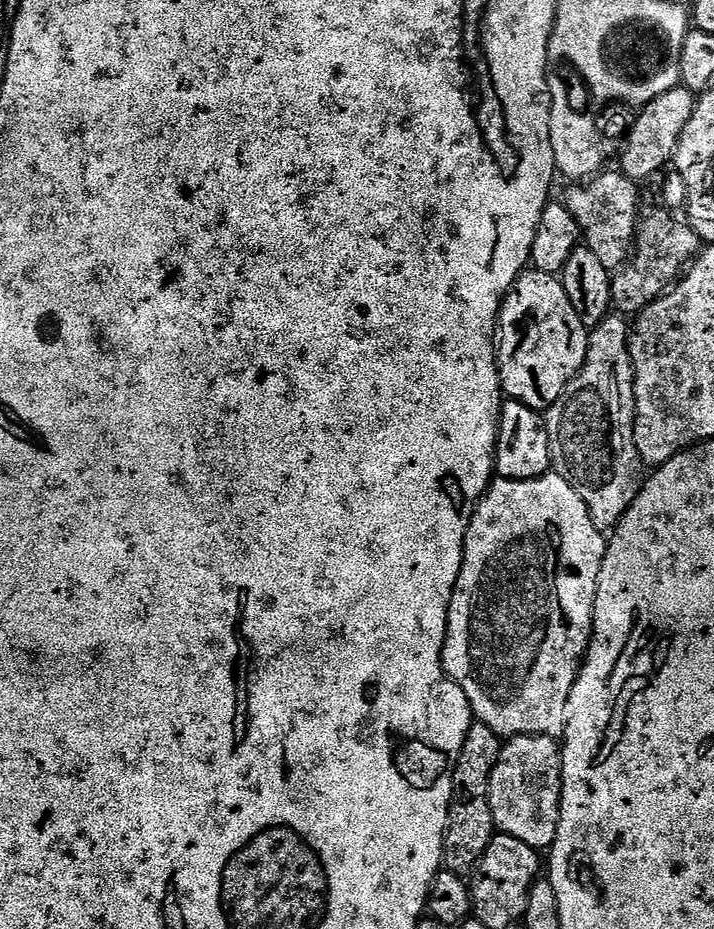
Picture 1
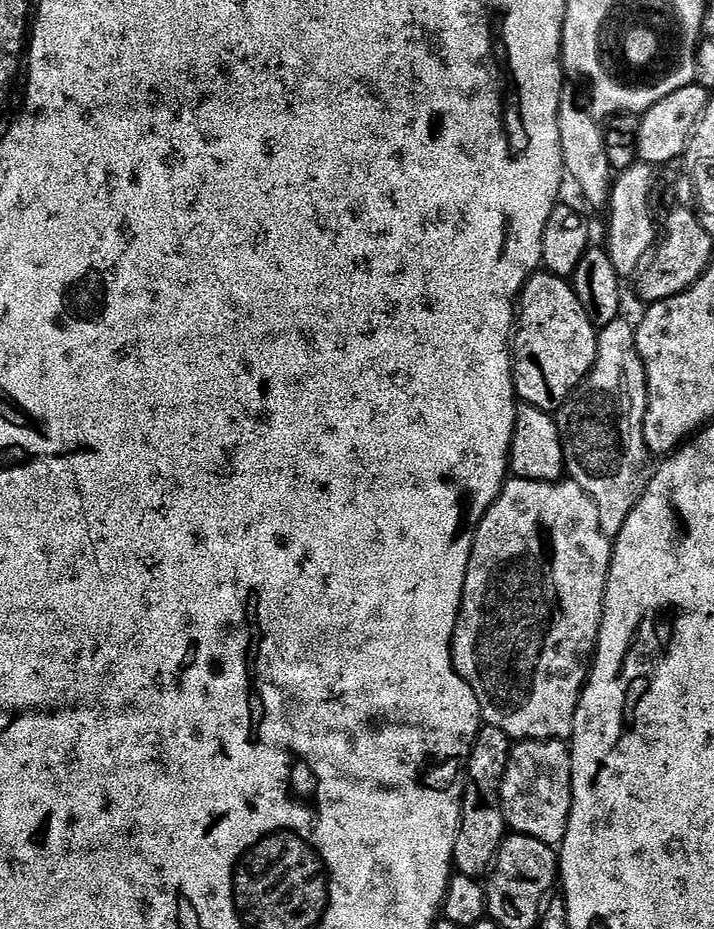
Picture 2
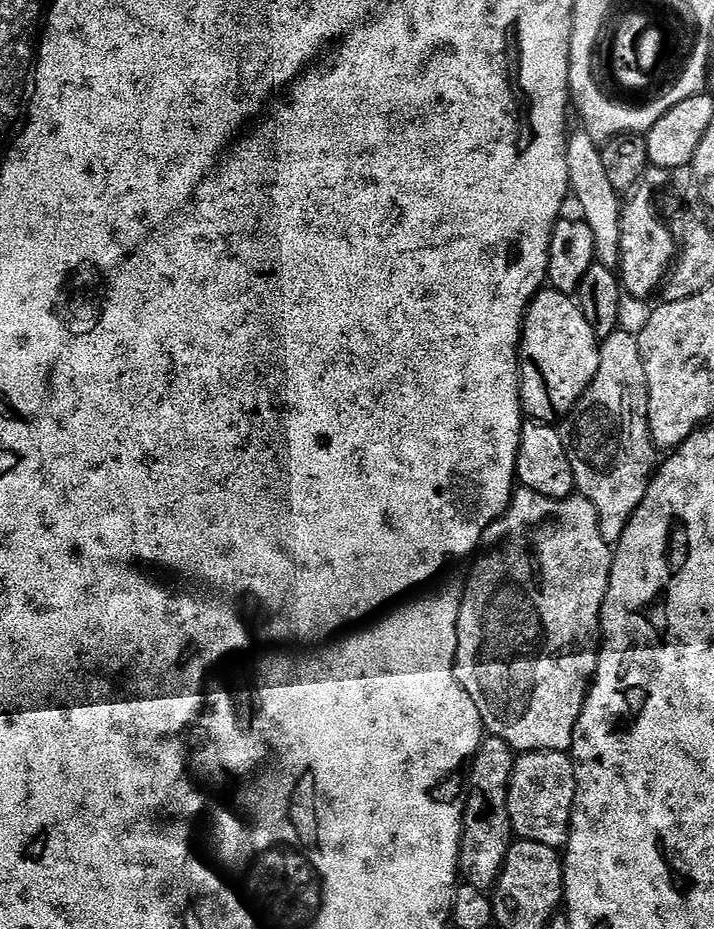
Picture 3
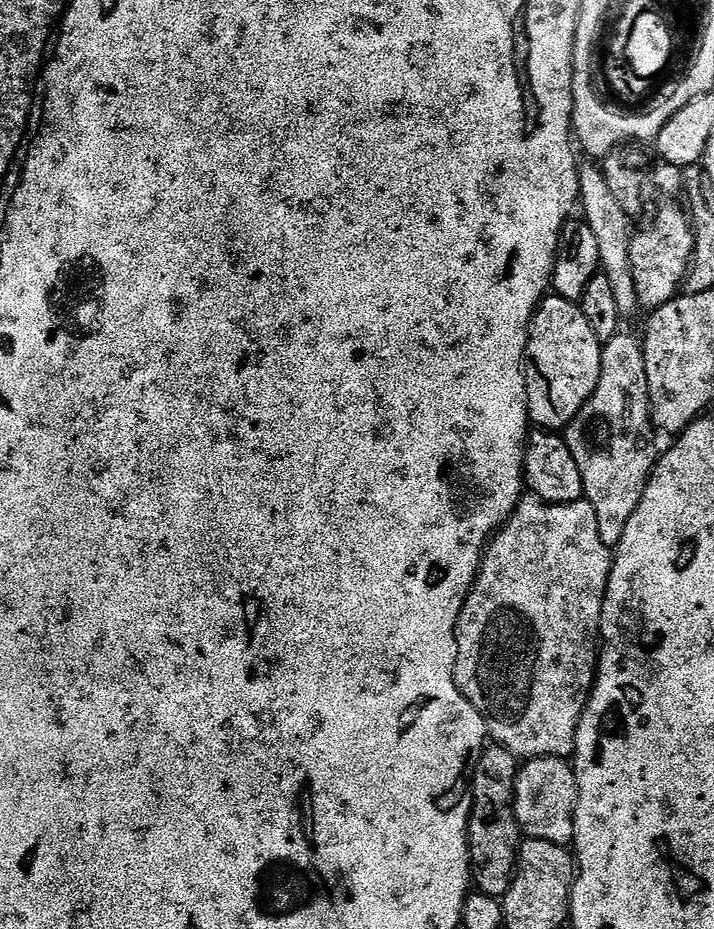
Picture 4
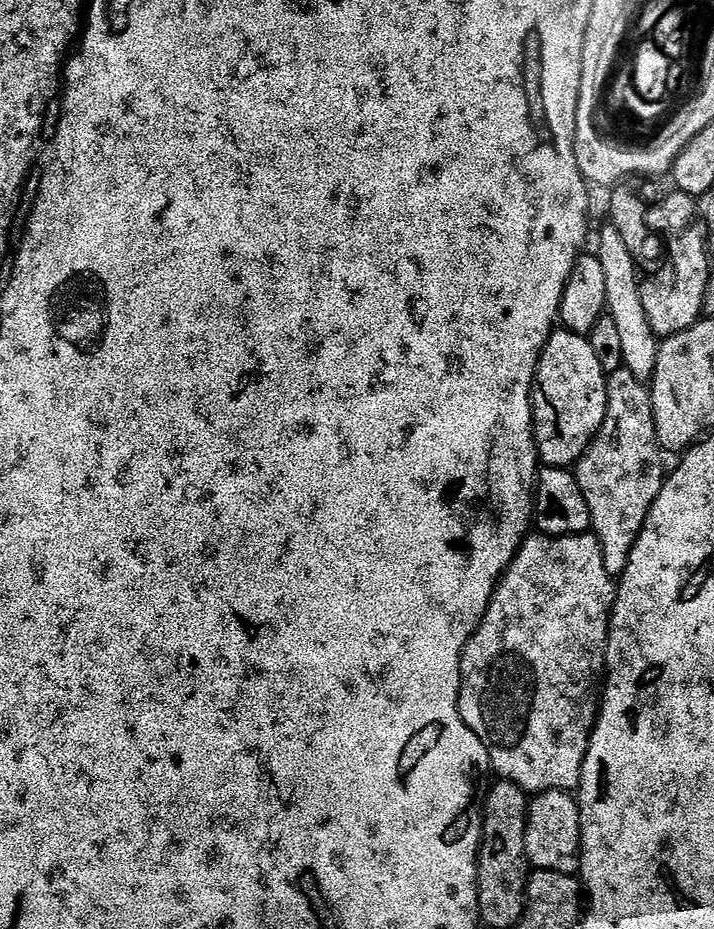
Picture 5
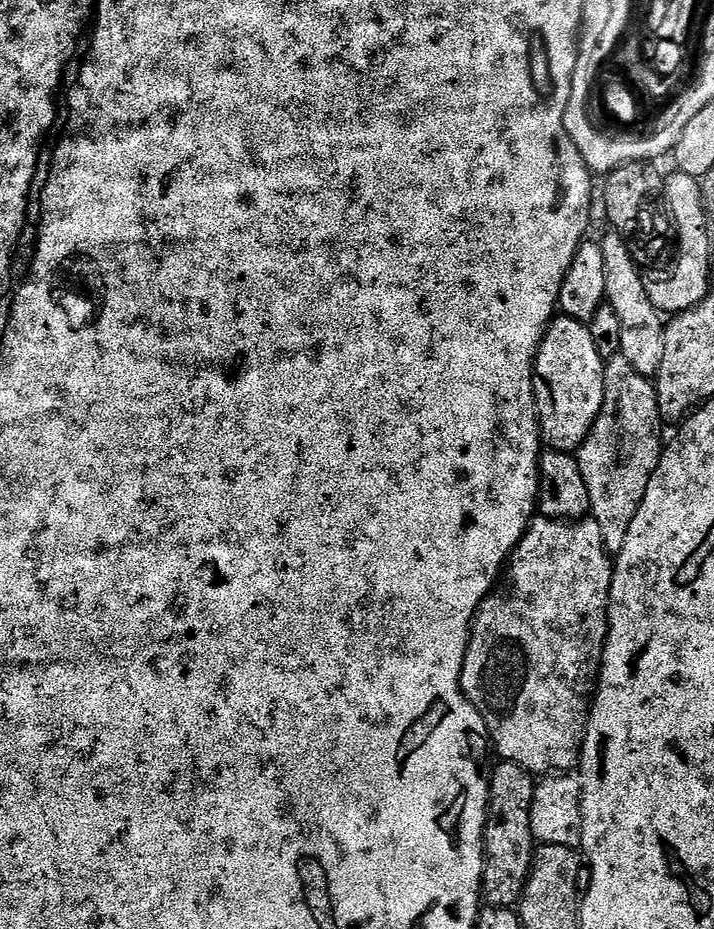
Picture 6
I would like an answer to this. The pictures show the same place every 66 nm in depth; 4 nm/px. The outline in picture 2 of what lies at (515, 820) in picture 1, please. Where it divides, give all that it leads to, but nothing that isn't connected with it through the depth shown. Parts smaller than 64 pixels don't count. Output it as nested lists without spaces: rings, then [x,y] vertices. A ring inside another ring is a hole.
[[[537,740],[516,742],[511,745],[508,753],[508,765],[504,771],[504,777],[500,780],[500,813],[504,815],[505,825],[515,835],[529,836],[542,844],[549,846],[559,846],[563,844],[566,838],[566,830],[568,829],[568,819],[570,818],[570,810],[572,809],[572,754],[569,745],[562,740]]]

